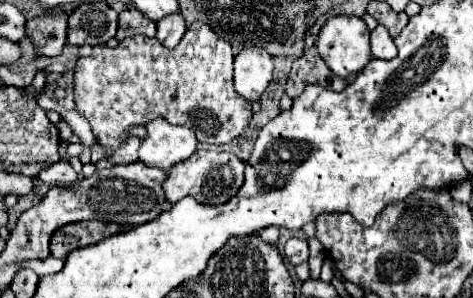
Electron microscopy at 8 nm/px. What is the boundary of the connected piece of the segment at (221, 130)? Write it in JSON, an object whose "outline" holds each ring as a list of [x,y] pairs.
{"outline":[[[196,21],[196,23],[192,23],[192,25],[188,27],[184,39],[180,41],[180,45],[178,45],[176,49],[166,49],[166,47],[160,45],[160,41],[158,41],[156,37],[150,39],[150,37],[144,37],[144,35],[128,37],[128,39],[124,39],[124,41],[122,41],[118,47],[114,47],[114,49],[110,49],[110,47],[106,47],[106,45],[94,47],[92,53],[90,53],[88,57],[80,57],[78,63],[76,63],[76,67],[74,67],[74,103],[76,103],[76,111],[82,113],[82,115],[88,119],[88,123],[90,123],[90,127],[92,127],[92,133],[94,133],[96,141],[98,141],[110,155],[128,139],[128,137],[126,137],[126,131],[128,131],[128,129],[132,129],[132,127],[136,127],[136,125],[146,125],[148,121],[154,121],[154,119],[158,119],[158,117],[166,119],[166,121],[172,123],[172,125],[190,127],[190,129],[196,133],[196,137],[198,137],[200,143],[224,145],[224,143],[234,141],[234,139],[242,133],[242,129],[250,123],[250,119],[252,119],[252,103],[248,103],[246,99],[240,99],[240,95],[236,95],[236,91],[234,91],[234,87],[232,87],[232,73],[234,73],[234,55],[232,55],[232,47],[230,47],[222,37],[218,37],[208,25]]]}

